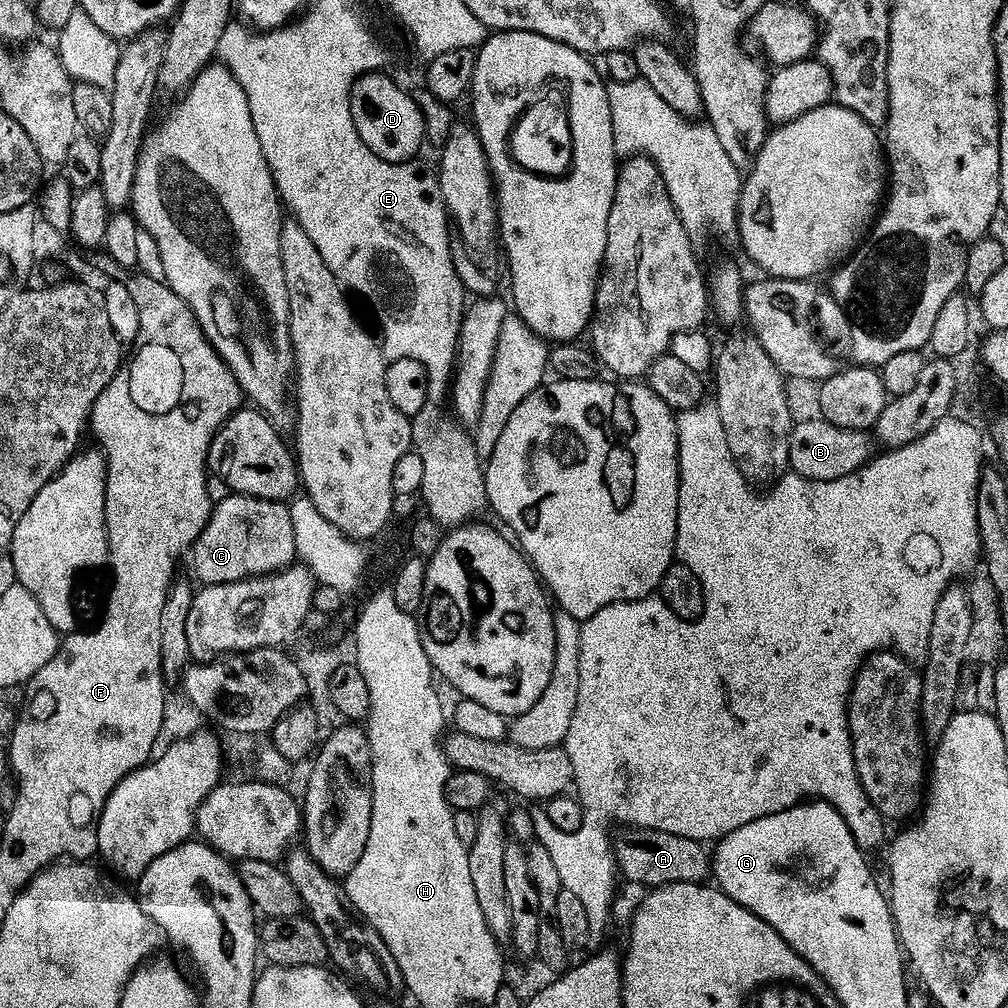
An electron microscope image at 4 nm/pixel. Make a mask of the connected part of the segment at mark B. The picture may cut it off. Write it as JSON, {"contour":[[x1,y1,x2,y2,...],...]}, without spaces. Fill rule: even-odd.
{"contour":[[823,418,815,419,804,420,801,424,800,421,793,423,788,451,788,467,791,471,811,480,833,480,846,478,846,474,854,474,854,470,864,467,873,459,873,437,867,431,850,430,834,426,834,422]]}

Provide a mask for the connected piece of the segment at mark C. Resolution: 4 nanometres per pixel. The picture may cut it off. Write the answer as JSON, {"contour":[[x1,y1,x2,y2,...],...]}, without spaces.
{"contour":[[228,494,224,501,217,503,214,514,206,522,202,534,190,549,192,568,201,585,221,584,235,580,247,580,249,576,266,576,281,571,297,559,294,546,294,530,290,526,290,514,283,503,274,500,260,500,256,496]]}

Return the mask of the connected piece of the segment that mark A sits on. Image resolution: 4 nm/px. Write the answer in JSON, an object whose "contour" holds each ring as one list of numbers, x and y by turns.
{"contour":[[629,827,614,840,614,855,621,877,636,884,659,886,661,884,698,884,710,876,710,852,701,841,670,834,666,830]]}

